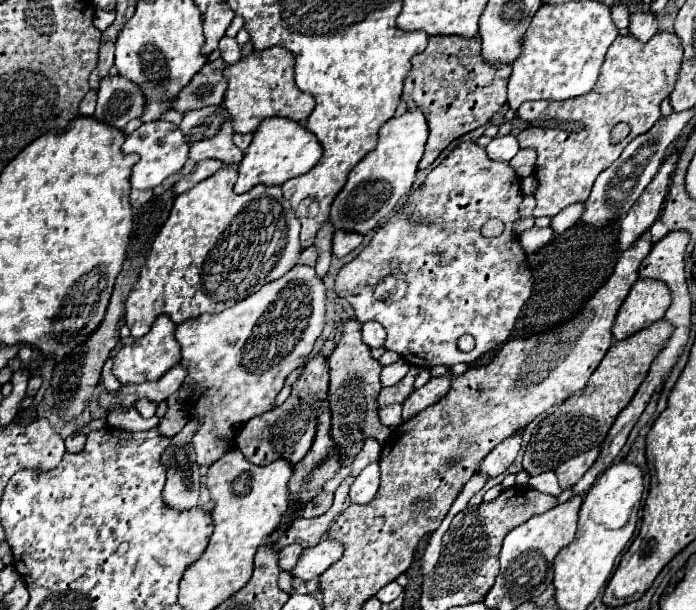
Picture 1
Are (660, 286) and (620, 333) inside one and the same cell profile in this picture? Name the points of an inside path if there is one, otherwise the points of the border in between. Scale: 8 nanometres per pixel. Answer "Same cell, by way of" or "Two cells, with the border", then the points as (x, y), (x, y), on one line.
Same cell, by way of (650, 309), (634, 317)

